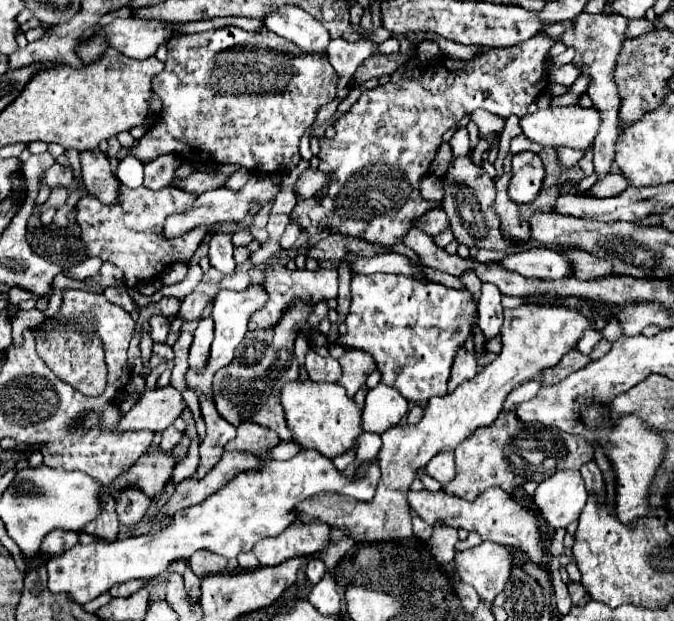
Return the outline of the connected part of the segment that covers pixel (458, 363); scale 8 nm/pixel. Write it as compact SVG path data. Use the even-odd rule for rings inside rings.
M464 348L456 354L454 366L452 366L452 374L450 374L450 392L464 380L474 378L476 376L476 356L466 352Z

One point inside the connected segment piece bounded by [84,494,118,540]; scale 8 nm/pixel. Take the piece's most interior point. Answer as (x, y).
(106, 524)

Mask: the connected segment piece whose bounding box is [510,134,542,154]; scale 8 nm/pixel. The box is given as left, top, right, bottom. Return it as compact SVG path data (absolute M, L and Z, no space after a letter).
M520 134L520 136L516 136L516 138L512 140L510 152L512 152L512 154L518 154L518 152L524 152L524 150L530 150L530 152L536 152L536 154L538 154L542 148L540 148L538 144L530 142L528 138L524 138L524 134Z

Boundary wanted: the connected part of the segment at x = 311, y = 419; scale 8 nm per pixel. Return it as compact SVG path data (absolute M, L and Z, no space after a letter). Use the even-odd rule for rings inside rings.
M288 382L282 388L282 406L286 412L288 430L292 432L292 442L304 450L320 450L326 458L336 458L346 452L354 440L362 434L360 416L354 400L346 396L340 384L324 382Z

